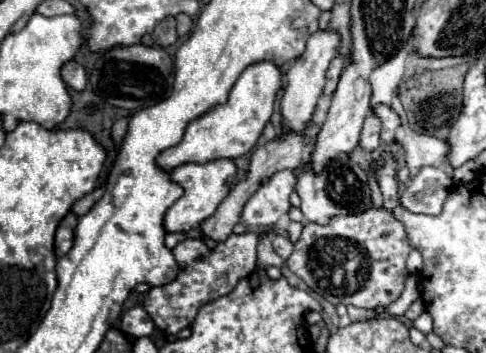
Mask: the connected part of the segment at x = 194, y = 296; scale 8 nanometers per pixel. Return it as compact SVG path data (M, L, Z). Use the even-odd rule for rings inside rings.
M251 229L251 231L245 231L241 235L231 233L225 241L217 243L217 247L212 248L212 250L198 239L188 238L178 243L172 249L172 252L181 273L177 275L177 279L173 283L167 283L167 285L161 285L161 287L151 287L145 301L143 301L143 307L149 313L149 317L153 319L155 327L165 335L177 335L181 329L193 325L197 311L207 301L231 293L235 289L237 281L247 277L255 269L255 265L257 265L257 243L259 243L261 233L263 233L261 229ZM217 275L227 277L227 283L217 287L215 285Z

